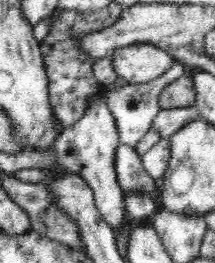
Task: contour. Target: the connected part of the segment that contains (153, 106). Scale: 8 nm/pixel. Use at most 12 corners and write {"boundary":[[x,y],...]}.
{"boundary":[[174,60],[151,81],[103,88],[119,142],[132,147],[162,110],[160,92],[185,74]]}

